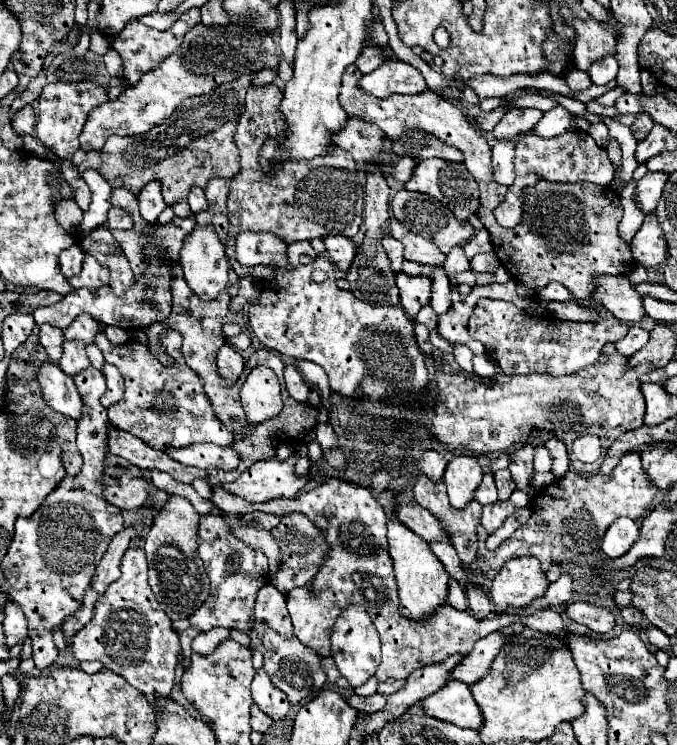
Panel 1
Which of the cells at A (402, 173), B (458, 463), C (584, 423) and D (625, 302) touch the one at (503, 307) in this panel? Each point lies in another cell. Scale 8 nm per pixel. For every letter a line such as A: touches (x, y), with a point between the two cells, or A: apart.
A: apart
B: apart
C: touches (561, 375)
D: touches (620, 320)

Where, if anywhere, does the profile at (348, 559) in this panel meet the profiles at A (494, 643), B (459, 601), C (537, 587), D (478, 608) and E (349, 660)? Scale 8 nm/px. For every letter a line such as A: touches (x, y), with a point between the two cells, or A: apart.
A: touches (479, 639)
B: touches (456, 607)
C: touches (540, 597)
D: touches (474, 614)
E: touches (373, 625)

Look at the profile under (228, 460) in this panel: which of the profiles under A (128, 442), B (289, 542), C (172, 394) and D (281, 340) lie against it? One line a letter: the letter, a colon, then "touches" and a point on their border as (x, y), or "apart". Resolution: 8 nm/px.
A: touches (182, 463)
B: apart
C: touches (196, 443)
D: apart

